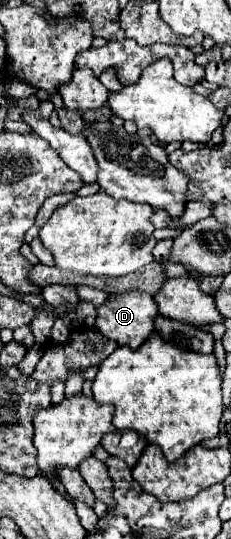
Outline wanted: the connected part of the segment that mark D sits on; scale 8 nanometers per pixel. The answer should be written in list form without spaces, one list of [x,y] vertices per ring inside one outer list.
[[[125,291],[119,295],[109,295],[107,301],[97,307],[95,327],[101,335],[115,341],[117,345],[127,345],[127,347],[137,349],[153,333],[155,317],[157,317],[157,305],[149,293]]]

